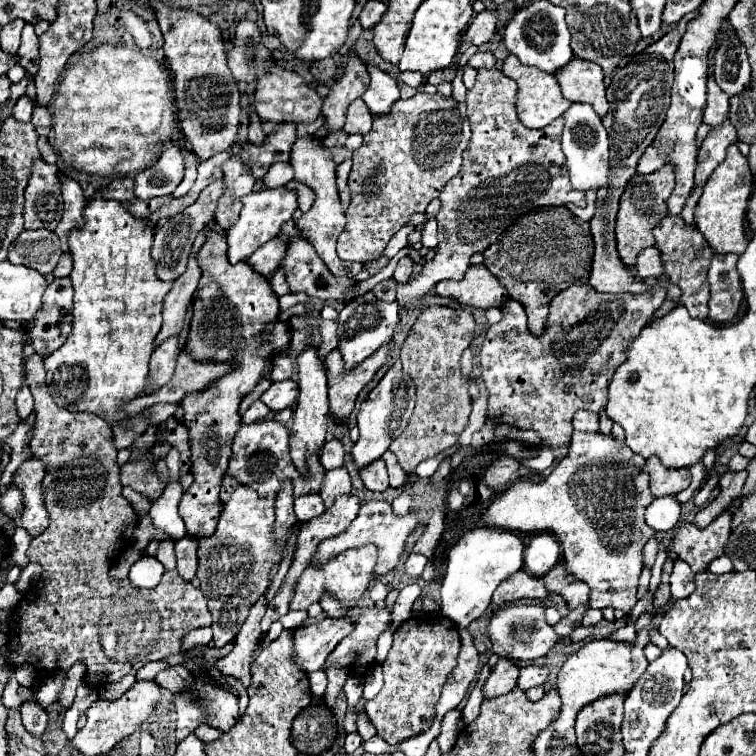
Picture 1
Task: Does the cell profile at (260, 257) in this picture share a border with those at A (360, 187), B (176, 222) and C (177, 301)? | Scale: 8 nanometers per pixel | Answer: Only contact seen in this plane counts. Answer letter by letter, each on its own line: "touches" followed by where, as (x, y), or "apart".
A: apart
B: apart
C: apart

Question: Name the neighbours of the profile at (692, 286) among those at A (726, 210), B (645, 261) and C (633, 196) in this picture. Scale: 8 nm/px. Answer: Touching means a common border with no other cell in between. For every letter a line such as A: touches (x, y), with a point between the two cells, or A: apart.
A: touches (704, 238)
B: touches (661, 256)
C: touches (655, 227)

